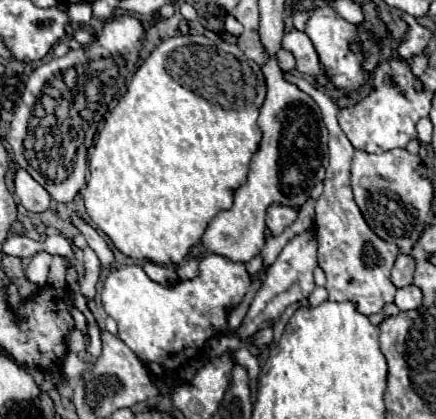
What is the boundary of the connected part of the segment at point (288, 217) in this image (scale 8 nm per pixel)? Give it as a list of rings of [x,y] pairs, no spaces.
[[[272,204],[268,208],[266,214],[266,226],[272,230],[274,236],[278,236],[286,226],[290,226],[296,220],[298,212],[290,206],[282,206],[282,204]]]

